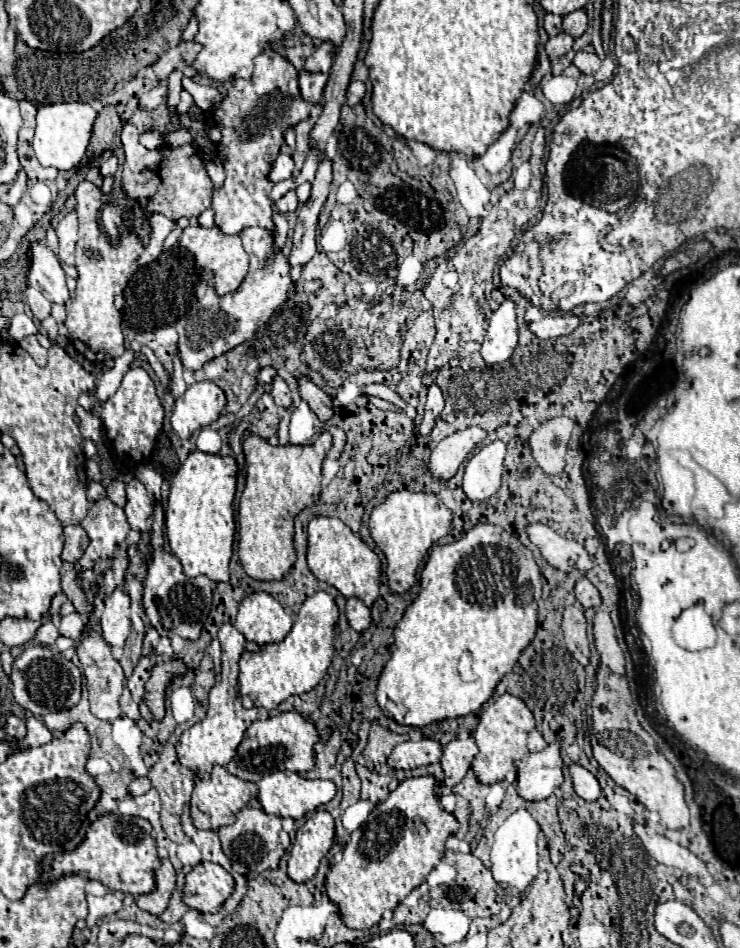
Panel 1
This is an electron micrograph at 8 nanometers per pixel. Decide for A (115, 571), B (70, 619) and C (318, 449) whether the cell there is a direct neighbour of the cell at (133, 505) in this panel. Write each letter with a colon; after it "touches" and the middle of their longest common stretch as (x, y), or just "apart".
A: touches (127, 518)
B: apart
C: apart

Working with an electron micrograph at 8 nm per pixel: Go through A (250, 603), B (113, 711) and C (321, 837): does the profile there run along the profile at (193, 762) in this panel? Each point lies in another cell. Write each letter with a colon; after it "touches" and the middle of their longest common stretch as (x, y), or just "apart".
A: touches (240, 632)
B: apart
C: apart

